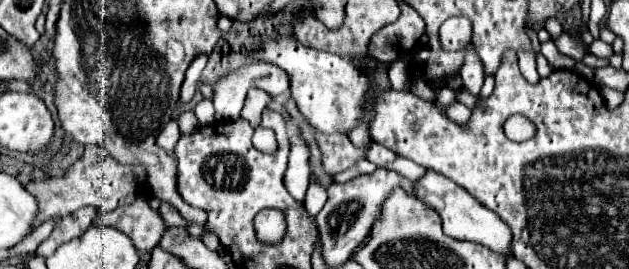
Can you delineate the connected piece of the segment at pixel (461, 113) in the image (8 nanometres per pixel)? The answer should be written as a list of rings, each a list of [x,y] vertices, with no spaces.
[[[454,102],[448,106],[446,115],[458,124],[465,124],[471,116],[471,110],[460,102]]]

